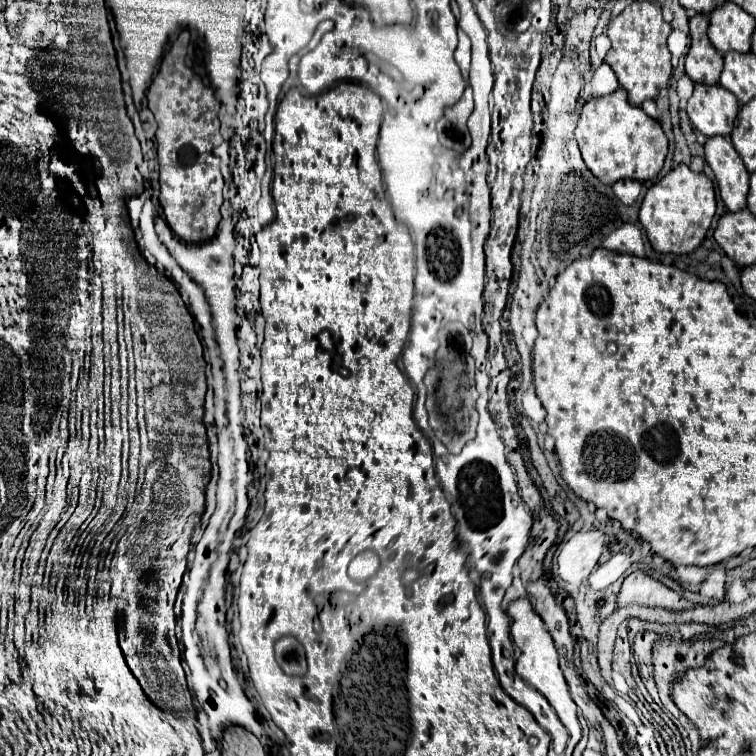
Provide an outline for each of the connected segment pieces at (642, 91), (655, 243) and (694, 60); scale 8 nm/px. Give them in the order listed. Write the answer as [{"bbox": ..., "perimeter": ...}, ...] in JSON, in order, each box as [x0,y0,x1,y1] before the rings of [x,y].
[{"bbox":[606,1,672,105],"perimeter":[[[632,1],[618,17],[608,25],[608,37],[612,41],[610,51],[606,53],[606,63],[618,77],[618,83],[628,93],[632,105],[642,105],[646,99],[656,99],[660,89],[668,87],[672,65],[666,39],[672,27],[664,21],[662,9],[650,1]]]},{"bbox":[640,165,716,255],"perimeter":[[[678,165],[648,189],[640,207],[640,223],[654,251],[684,255],[704,241],[714,213],[716,195],[712,181],[702,173],[690,171],[686,165]]]},{"bbox":[686,15,722,85],"perimeter":[[[694,15],[690,19],[690,51],[686,55],[686,75],[694,83],[714,85],[722,73],[722,55],[708,39],[708,15]]]}]

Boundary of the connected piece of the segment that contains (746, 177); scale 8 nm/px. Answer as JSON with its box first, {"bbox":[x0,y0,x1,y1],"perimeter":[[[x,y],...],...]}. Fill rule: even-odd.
{"bbox":[706,137,750,213],"perimeter":[[[712,137],[706,147],[706,161],[718,181],[720,197],[730,213],[746,207],[746,195],[750,187],[750,173],[746,171],[740,155],[736,153],[728,137]]]}

